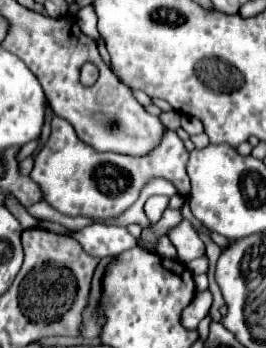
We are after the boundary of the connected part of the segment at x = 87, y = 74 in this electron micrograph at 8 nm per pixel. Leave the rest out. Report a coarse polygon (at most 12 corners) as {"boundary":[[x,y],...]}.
{"boundary":[[93,62],[81,68],[81,82],[91,86],[99,78]]}

